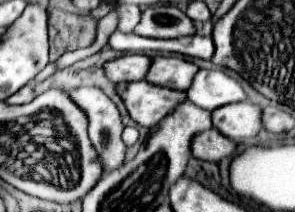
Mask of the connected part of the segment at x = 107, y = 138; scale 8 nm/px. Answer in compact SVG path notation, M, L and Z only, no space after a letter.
M80 86L70 92L72 102L84 110L88 118L88 136L102 160L104 172L116 170L124 164L126 146L122 142L124 124L114 102L94 86Z

